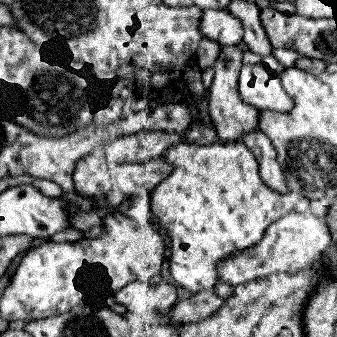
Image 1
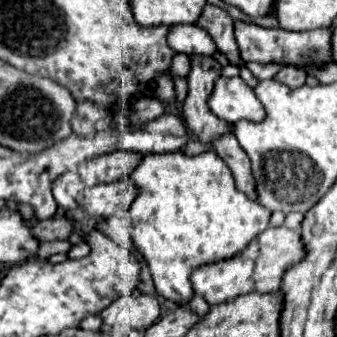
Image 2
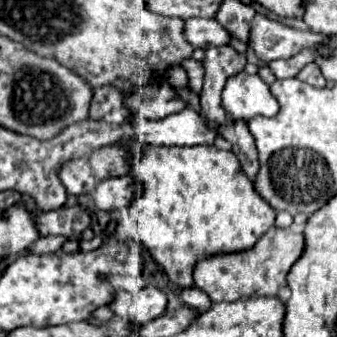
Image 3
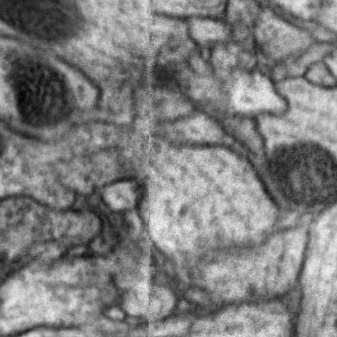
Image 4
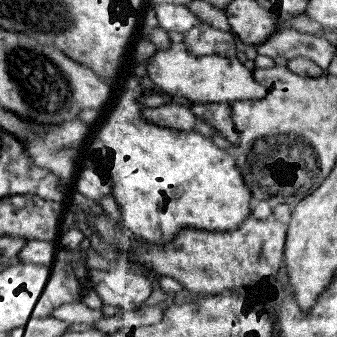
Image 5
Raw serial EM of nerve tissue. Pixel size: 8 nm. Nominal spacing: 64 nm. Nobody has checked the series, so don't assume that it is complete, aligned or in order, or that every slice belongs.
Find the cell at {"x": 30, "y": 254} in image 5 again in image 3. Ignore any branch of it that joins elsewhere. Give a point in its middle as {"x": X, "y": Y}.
{"x": 42, "y": 246}

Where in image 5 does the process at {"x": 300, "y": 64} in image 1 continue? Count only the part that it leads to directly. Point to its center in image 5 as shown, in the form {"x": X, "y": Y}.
{"x": 303, "y": 66}

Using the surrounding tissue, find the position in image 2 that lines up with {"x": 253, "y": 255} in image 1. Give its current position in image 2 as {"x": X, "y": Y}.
{"x": 235, "y": 270}

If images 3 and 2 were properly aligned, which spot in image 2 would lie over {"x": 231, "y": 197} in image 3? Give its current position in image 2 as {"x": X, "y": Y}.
{"x": 218, "y": 199}

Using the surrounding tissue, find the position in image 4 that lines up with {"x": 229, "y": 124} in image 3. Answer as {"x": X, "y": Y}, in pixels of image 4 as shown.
{"x": 238, "y": 124}

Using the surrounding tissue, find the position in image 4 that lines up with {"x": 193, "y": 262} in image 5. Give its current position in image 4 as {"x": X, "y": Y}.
{"x": 214, "y": 272}

